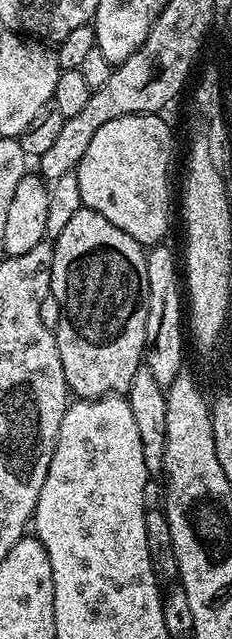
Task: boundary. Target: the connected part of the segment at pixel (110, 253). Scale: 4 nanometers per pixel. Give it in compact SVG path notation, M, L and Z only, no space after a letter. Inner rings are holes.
M83 206L78 213L74 213L74 217L70 217L66 229L58 233L52 243L52 252L54 265L50 294L60 306L60 320L54 334L69 392L81 400L101 399L104 395L127 392L130 381L134 381L134 373L142 365L148 343L148 256L145 248L134 241L130 233L122 233L118 225L110 225L102 213L94 213L94 209Z

